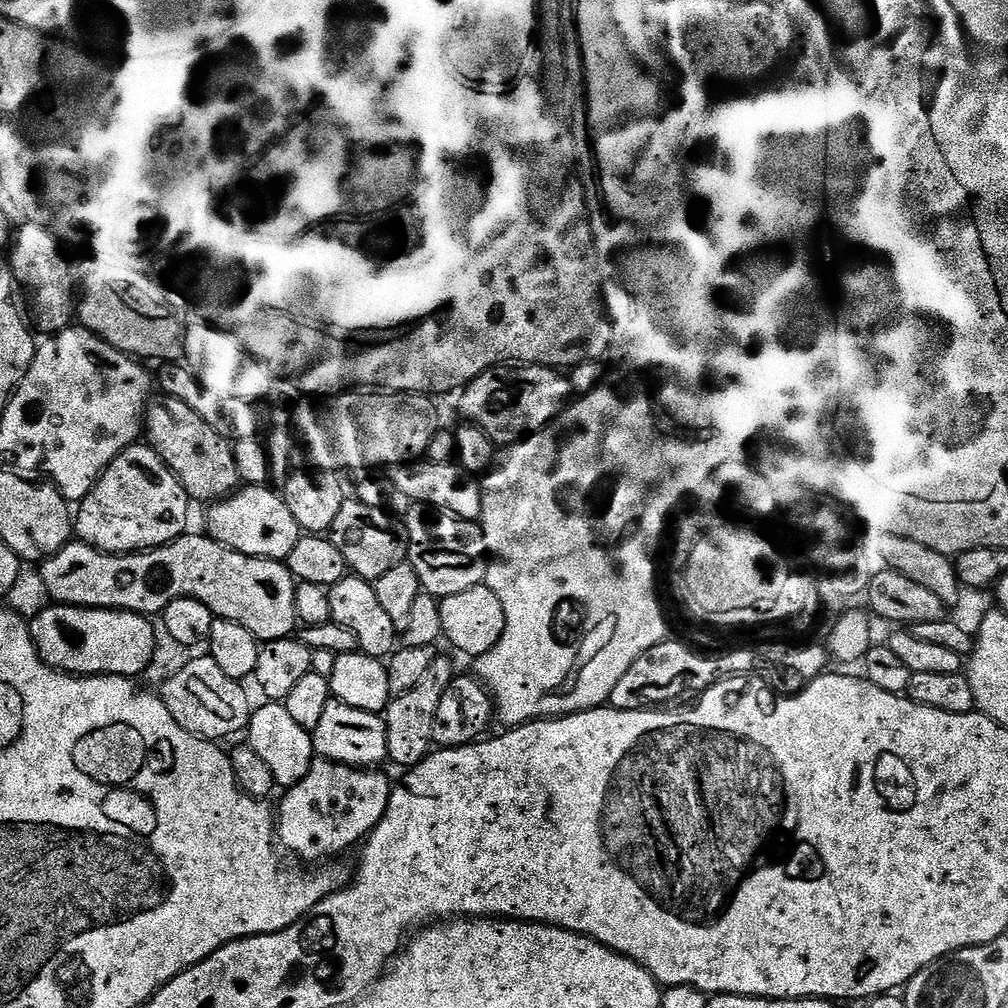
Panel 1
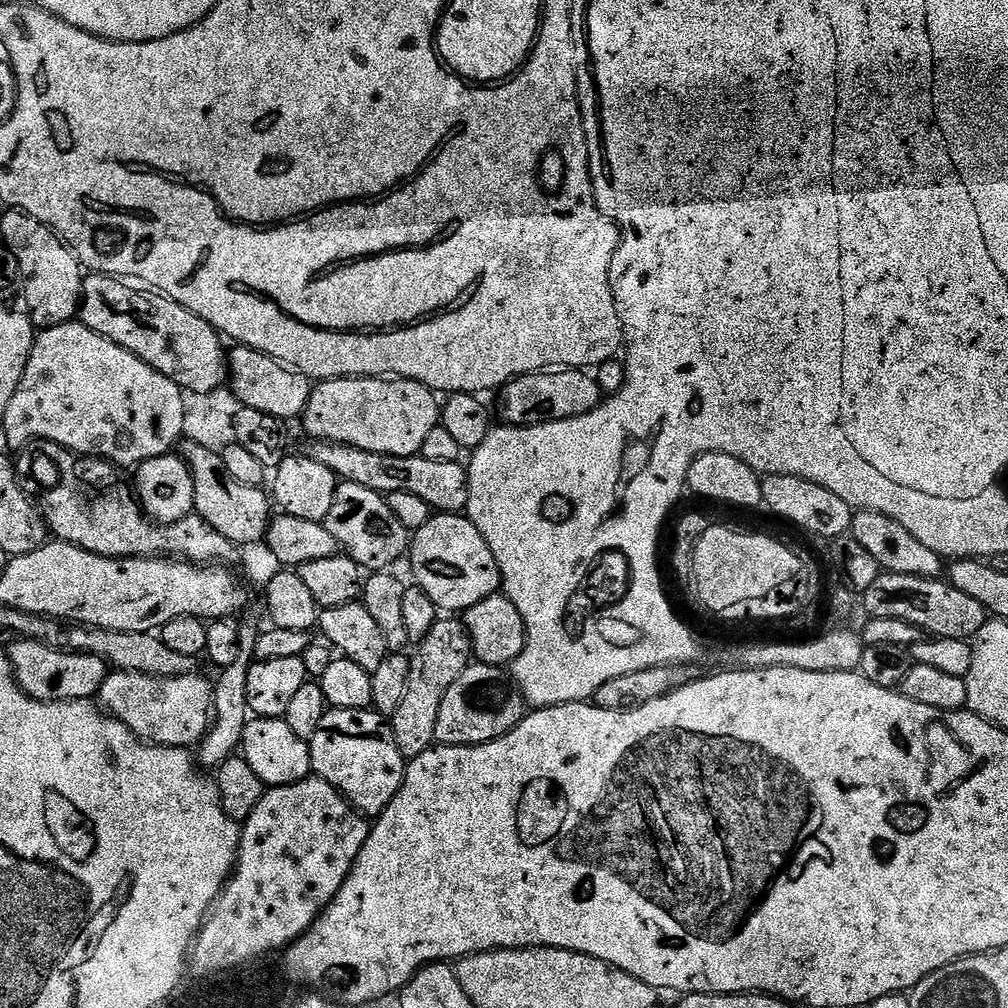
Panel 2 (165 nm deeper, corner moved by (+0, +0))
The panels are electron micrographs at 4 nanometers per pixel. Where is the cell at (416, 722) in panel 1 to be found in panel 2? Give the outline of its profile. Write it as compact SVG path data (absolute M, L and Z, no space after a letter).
M456 618L437 619L426 638L419 640L415 648L416 653L410 656L410 678L406 681L406 694L402 694L402 703L390 717L396 745L405 758L422 754L436 744L438 710L442 710L442 698L446 698L446 690L458 682L458 678L474 660L468 631Z

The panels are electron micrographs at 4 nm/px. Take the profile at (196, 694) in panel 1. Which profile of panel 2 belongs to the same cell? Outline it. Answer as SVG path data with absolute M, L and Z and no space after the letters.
M112 670L102 682L98 700L103 711L121 720L138 739L166 748L191 749L199 745L212 723L214 684L211 679L200 675L147 676Z

